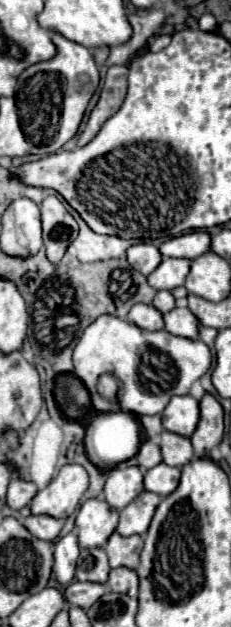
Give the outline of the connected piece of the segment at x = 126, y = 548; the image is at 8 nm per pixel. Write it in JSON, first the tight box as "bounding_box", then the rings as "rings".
{"bounding_box":[105,532,143,570],"rings":[[[117,532],[111,534],[105,552],[109,556],[109,564],[111,568],[119,568],[119,566],[127,566],[131,570],[137,568],[139,564],[139,554],[143,548],[143,538],[141,536],[121,536]]]}

